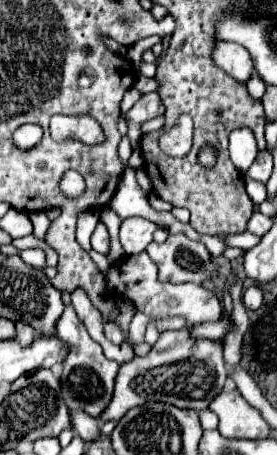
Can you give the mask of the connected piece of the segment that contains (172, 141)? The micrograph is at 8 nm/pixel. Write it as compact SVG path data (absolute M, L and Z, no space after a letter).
M179 116L175 126L165 131L159 138L159 145L164 146L164 153L172 157L184 157L191 150L193 120L189 116Z

